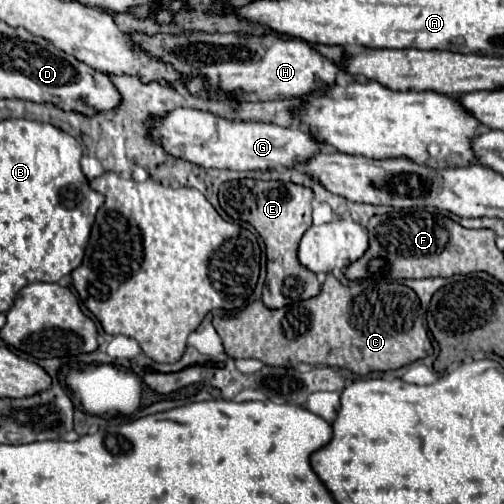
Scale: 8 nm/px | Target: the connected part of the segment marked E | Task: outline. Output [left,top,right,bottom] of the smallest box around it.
[218,179,320,309]

